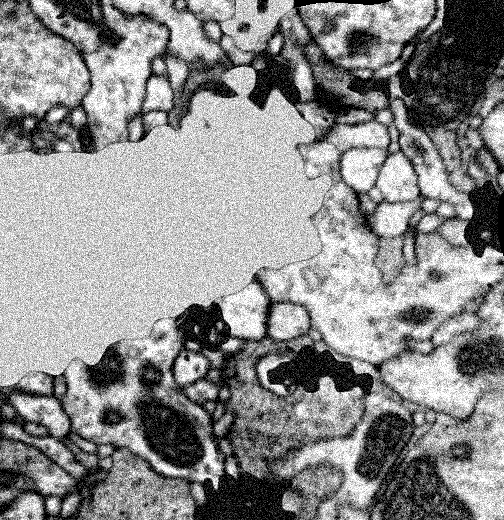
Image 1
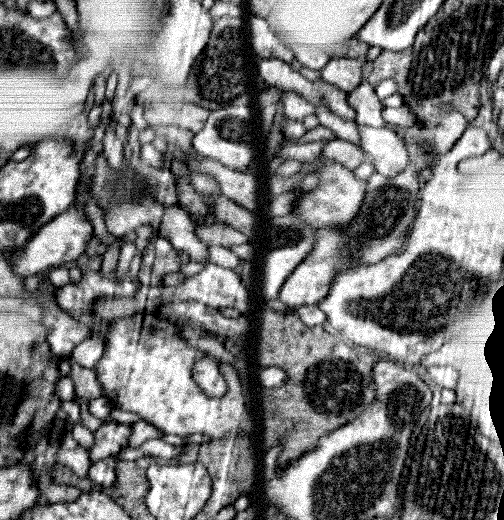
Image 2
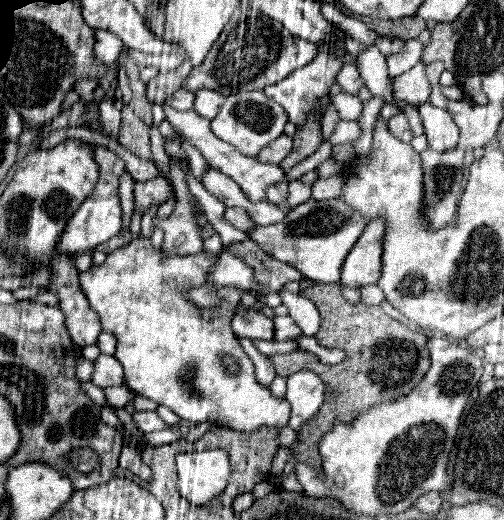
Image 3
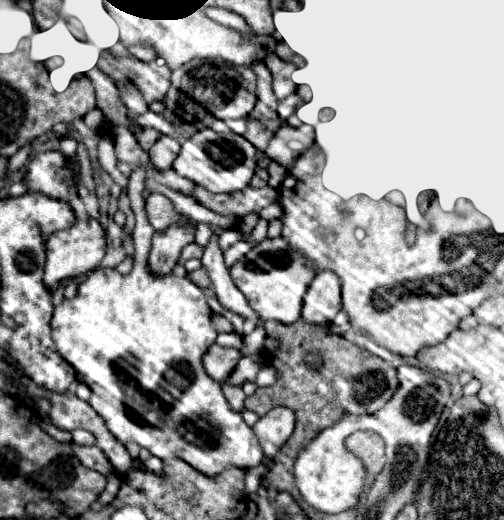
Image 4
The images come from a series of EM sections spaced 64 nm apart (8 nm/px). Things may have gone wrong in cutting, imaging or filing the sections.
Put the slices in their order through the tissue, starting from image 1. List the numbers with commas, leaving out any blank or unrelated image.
1, 4, 3, 2

